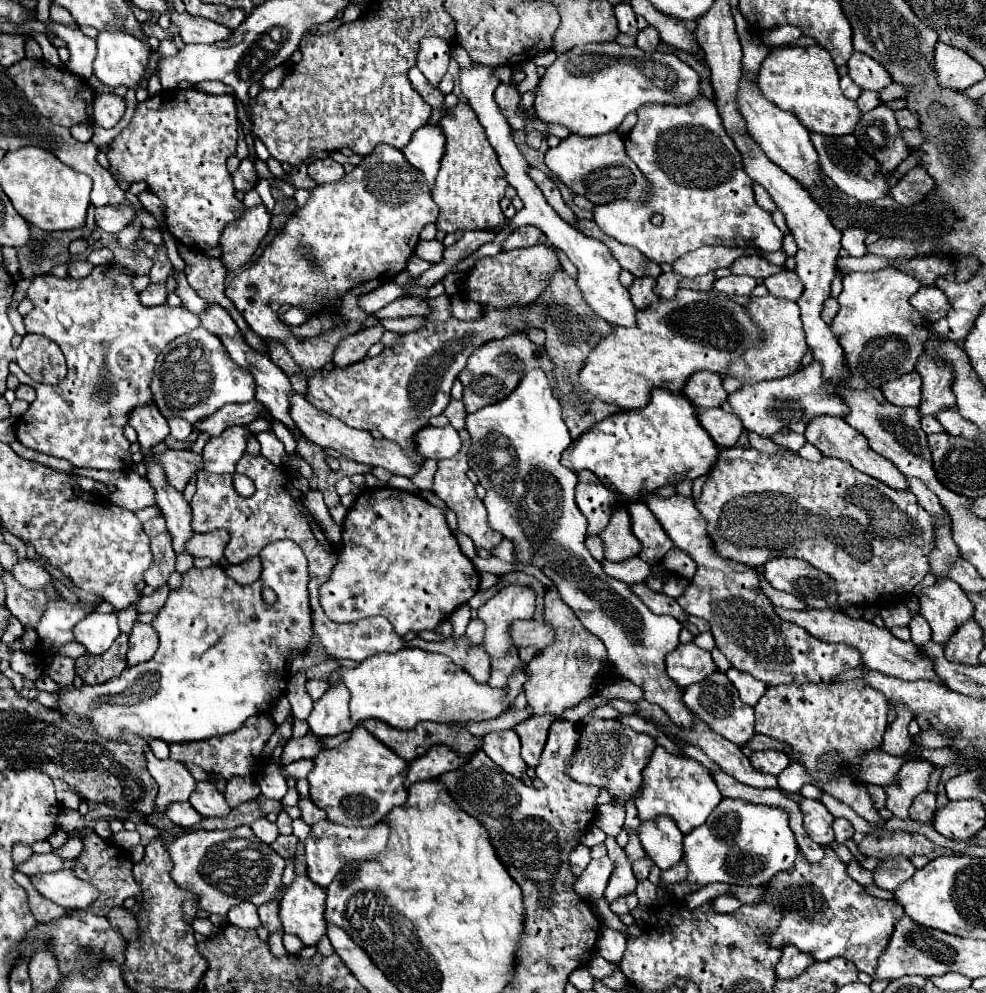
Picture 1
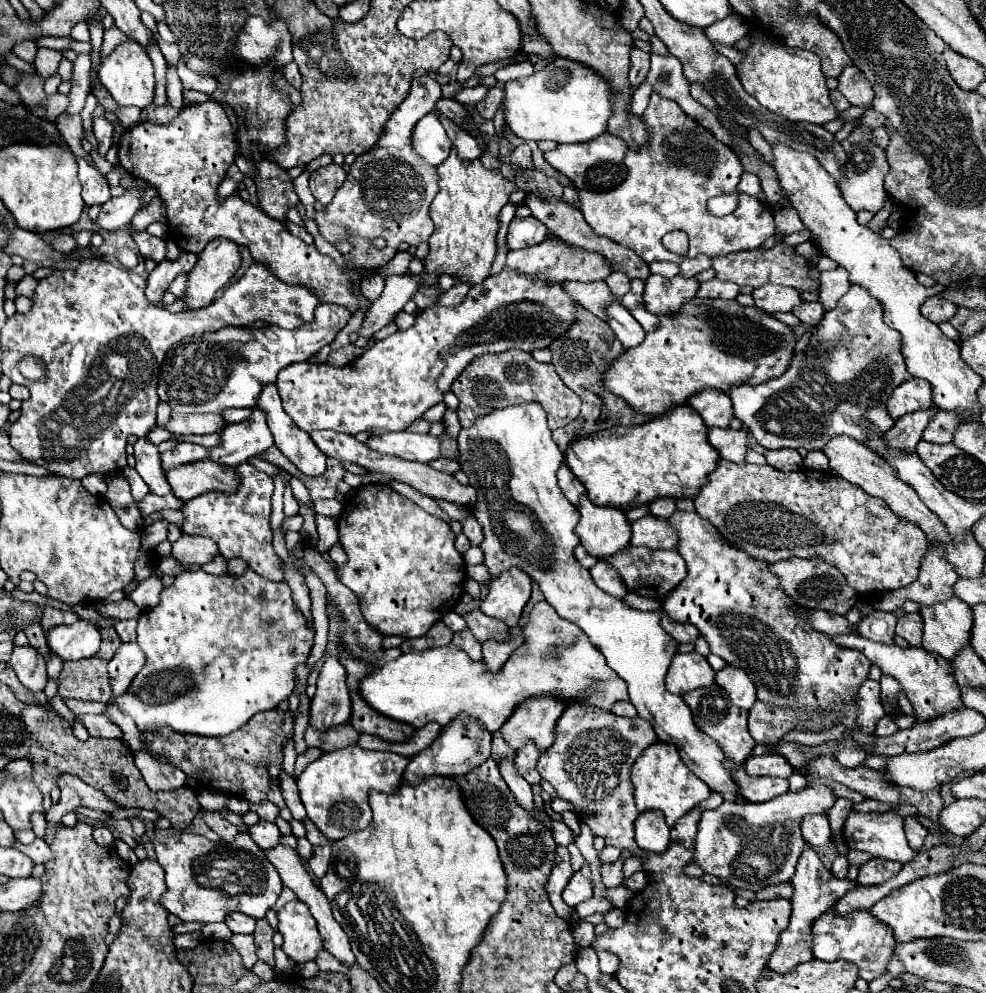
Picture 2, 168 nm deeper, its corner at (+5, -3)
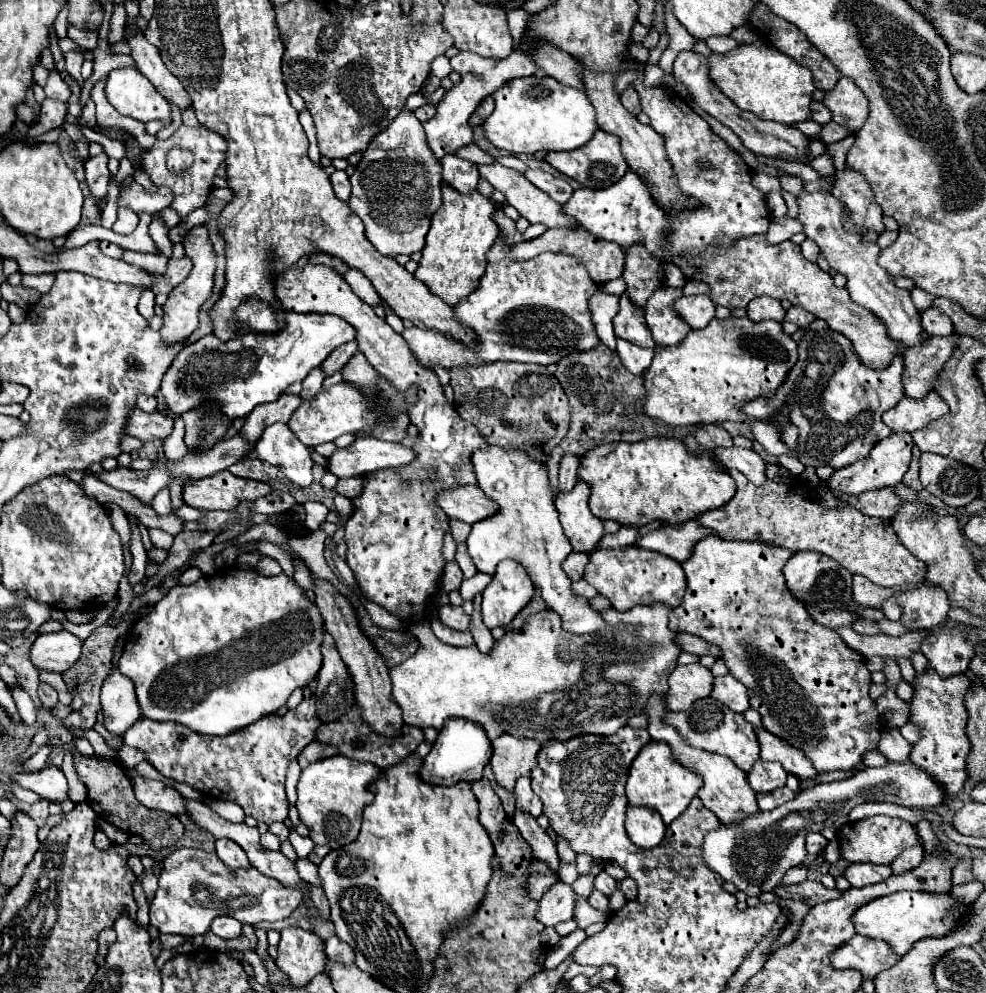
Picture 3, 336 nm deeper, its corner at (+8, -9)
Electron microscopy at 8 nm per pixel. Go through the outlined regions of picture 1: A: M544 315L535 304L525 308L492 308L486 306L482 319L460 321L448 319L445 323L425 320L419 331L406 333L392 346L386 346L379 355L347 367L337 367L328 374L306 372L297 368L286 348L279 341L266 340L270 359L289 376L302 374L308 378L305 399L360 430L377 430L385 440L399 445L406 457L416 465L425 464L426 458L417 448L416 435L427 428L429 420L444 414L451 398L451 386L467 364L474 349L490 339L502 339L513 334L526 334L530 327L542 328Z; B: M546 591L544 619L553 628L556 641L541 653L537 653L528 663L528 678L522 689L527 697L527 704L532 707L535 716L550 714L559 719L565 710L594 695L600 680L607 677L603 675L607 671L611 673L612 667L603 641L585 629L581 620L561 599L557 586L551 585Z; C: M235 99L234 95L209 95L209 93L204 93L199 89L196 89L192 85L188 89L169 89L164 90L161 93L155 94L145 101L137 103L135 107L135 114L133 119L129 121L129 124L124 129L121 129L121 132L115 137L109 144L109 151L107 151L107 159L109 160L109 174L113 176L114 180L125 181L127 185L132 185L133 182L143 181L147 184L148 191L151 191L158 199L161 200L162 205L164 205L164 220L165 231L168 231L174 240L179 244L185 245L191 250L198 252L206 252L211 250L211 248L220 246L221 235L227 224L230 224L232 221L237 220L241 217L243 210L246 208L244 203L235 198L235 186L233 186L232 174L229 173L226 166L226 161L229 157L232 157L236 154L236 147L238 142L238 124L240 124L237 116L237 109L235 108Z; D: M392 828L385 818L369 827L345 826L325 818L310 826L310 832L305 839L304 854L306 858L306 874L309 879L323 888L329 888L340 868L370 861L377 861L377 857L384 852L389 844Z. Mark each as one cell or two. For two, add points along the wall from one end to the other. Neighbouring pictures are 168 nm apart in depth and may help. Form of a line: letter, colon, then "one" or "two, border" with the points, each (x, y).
A: one
B: one
C: one
D: one

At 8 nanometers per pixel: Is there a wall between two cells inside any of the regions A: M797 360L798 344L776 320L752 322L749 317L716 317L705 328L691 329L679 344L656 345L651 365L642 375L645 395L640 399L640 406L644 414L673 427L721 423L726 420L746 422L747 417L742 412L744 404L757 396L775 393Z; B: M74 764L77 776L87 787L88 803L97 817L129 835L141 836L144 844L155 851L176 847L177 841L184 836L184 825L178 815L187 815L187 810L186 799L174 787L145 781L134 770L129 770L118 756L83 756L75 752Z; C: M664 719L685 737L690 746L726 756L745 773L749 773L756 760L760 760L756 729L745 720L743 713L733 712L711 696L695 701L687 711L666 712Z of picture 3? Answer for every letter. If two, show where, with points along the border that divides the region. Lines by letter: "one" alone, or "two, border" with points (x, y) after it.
A: one
B: two, border (129, 770), (127, 774), (134, 795), (144, 805), (177, 815)
C: one

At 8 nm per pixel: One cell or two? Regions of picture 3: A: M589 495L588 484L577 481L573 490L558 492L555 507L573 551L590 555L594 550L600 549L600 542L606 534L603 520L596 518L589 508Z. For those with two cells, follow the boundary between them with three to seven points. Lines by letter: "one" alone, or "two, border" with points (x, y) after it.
A: one

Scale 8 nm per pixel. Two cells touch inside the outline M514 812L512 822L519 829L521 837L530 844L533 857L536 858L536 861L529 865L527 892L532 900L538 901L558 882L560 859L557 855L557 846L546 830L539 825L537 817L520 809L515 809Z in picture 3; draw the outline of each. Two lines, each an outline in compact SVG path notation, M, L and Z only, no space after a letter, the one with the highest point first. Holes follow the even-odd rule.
M515 809L513 816L513 824L519 829L521 837L525 838L530 844L530 849L533 850L533 857L536 861L546 862L554 873L558 873L560 864L559 855L557 855L556 843L546 830L539 825L537 817L531 816L529 813L524 813L520 809Z
M534 861L529 865L527 892L532 900L541 900L550 887L558 882L558 875L543 861Z

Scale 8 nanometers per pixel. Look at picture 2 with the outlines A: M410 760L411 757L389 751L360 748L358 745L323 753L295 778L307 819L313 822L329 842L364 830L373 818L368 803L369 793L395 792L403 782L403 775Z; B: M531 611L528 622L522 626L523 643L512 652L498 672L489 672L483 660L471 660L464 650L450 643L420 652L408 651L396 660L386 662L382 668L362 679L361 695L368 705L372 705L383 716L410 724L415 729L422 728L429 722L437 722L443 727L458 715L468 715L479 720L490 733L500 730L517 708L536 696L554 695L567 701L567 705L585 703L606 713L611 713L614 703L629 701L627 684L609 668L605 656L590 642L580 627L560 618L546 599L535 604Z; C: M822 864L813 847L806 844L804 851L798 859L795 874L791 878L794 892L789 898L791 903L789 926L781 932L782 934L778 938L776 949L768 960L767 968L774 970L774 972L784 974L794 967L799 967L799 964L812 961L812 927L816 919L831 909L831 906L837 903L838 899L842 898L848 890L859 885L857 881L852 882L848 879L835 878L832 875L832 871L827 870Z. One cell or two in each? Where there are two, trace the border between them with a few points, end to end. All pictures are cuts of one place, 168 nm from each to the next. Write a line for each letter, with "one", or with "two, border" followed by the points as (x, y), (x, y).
A: one
B: one
C: one

